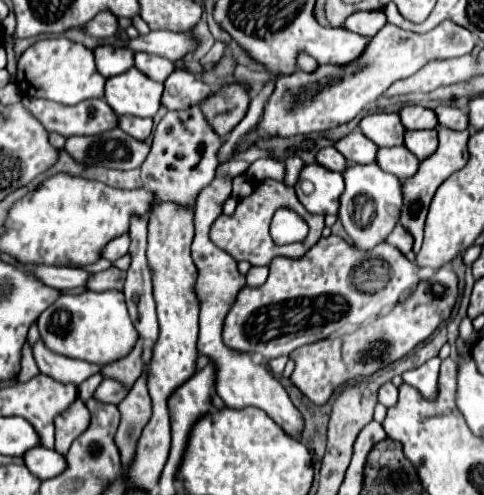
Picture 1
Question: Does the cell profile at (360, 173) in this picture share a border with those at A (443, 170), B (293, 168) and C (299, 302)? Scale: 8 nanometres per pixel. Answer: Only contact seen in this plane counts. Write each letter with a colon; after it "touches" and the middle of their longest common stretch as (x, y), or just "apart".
A: touches (402, 202)
B: apart
C: touches (365, 249)

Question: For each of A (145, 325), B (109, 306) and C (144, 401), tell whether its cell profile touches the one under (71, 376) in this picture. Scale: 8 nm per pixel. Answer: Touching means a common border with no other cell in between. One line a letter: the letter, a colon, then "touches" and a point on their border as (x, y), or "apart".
A: apart
B: touches (68, 356)
C: apart

